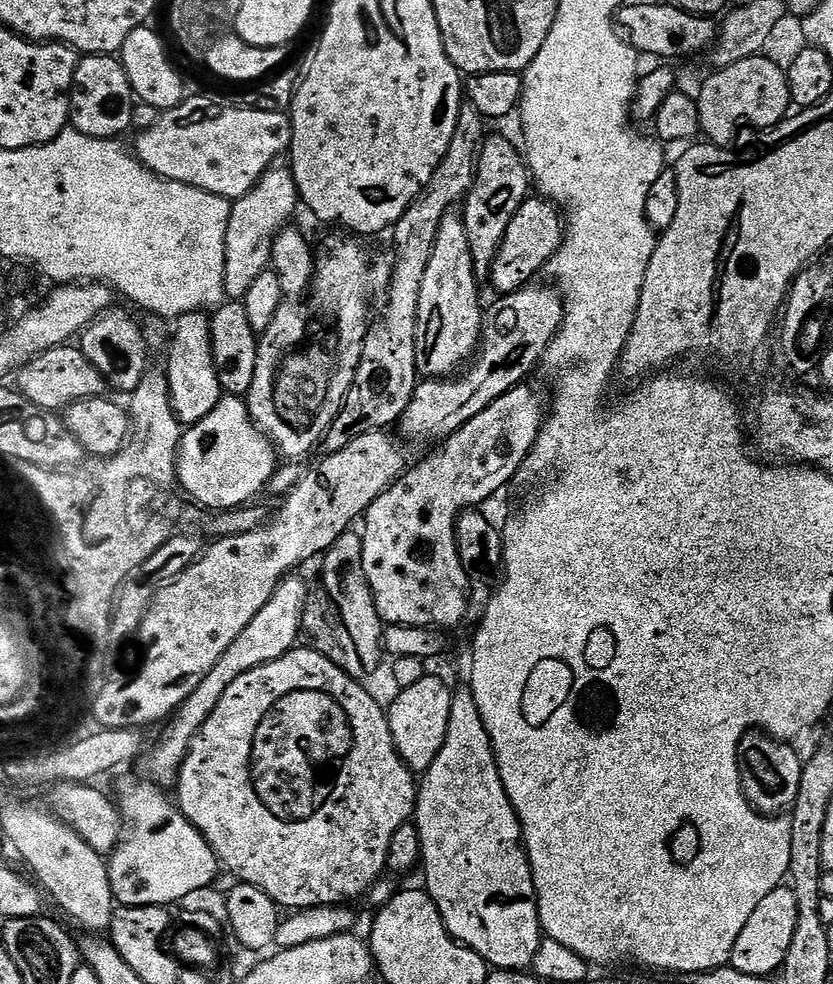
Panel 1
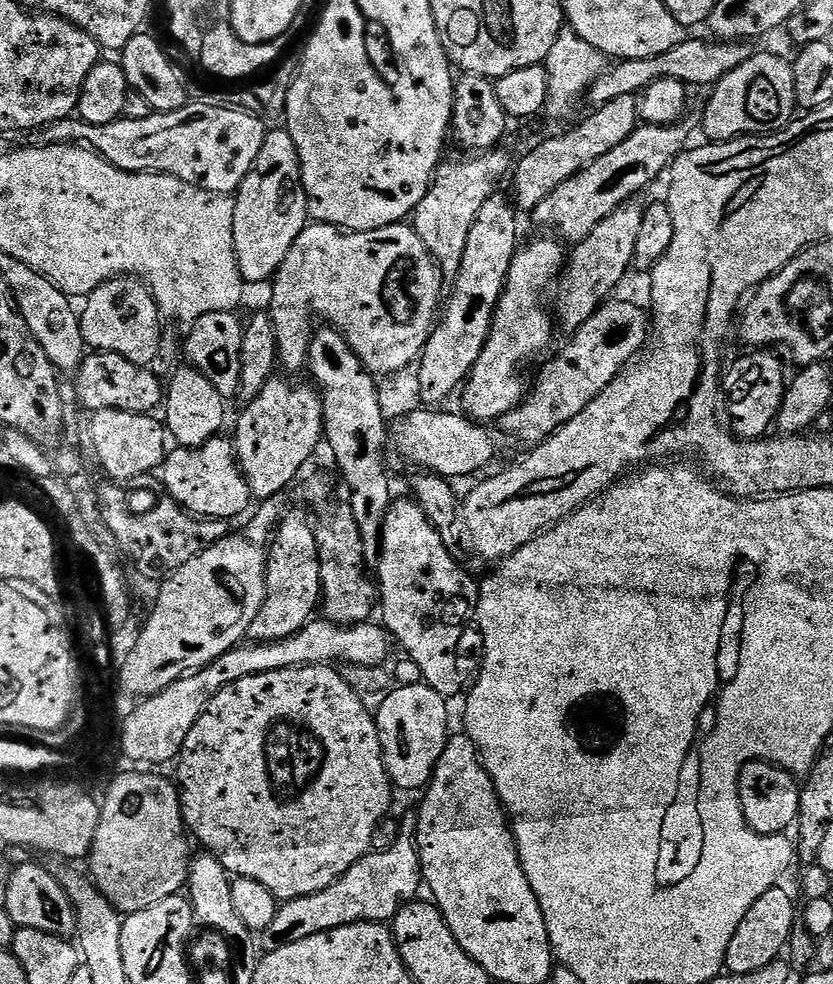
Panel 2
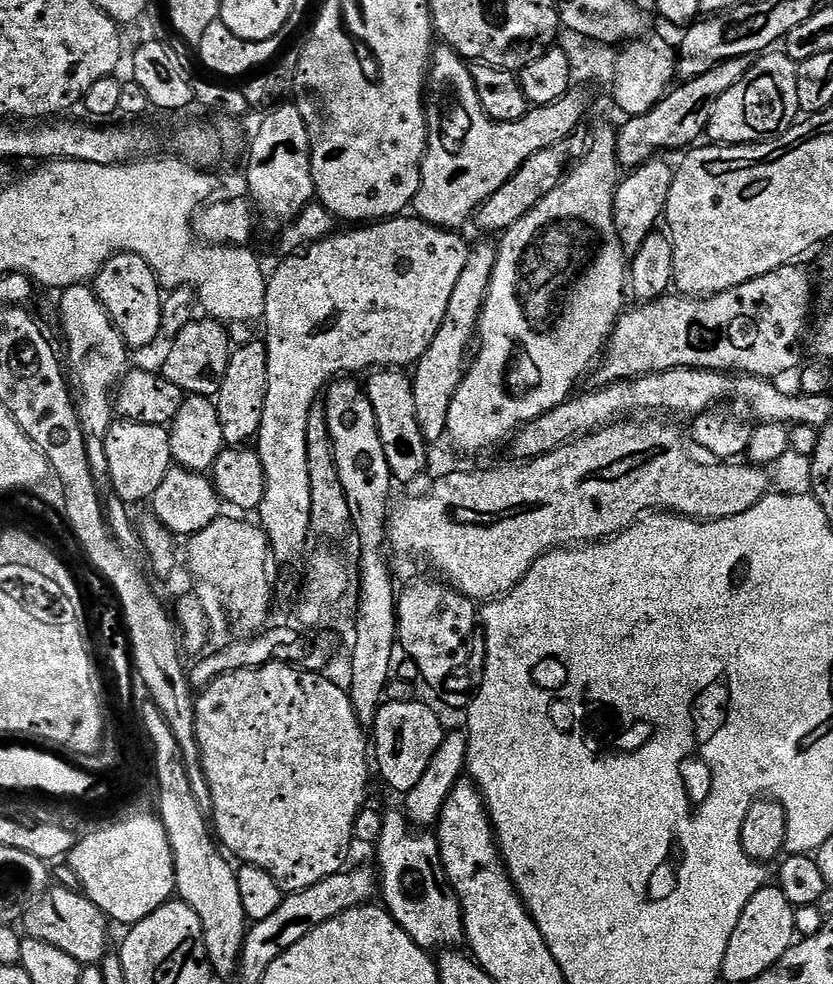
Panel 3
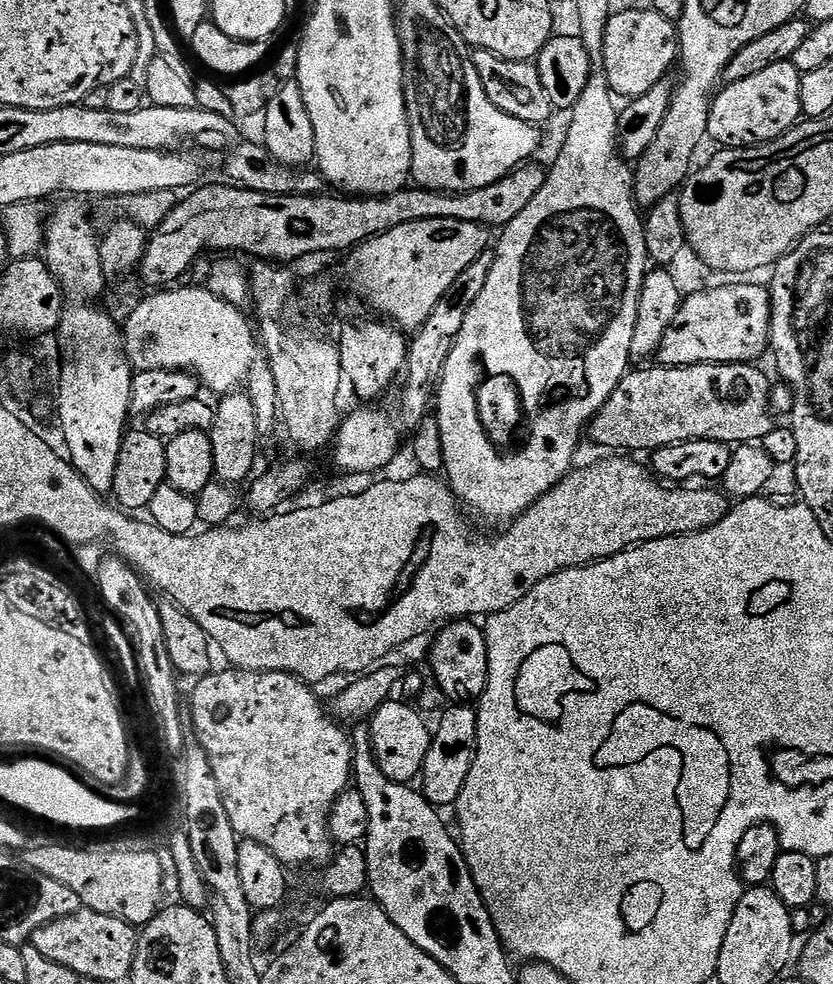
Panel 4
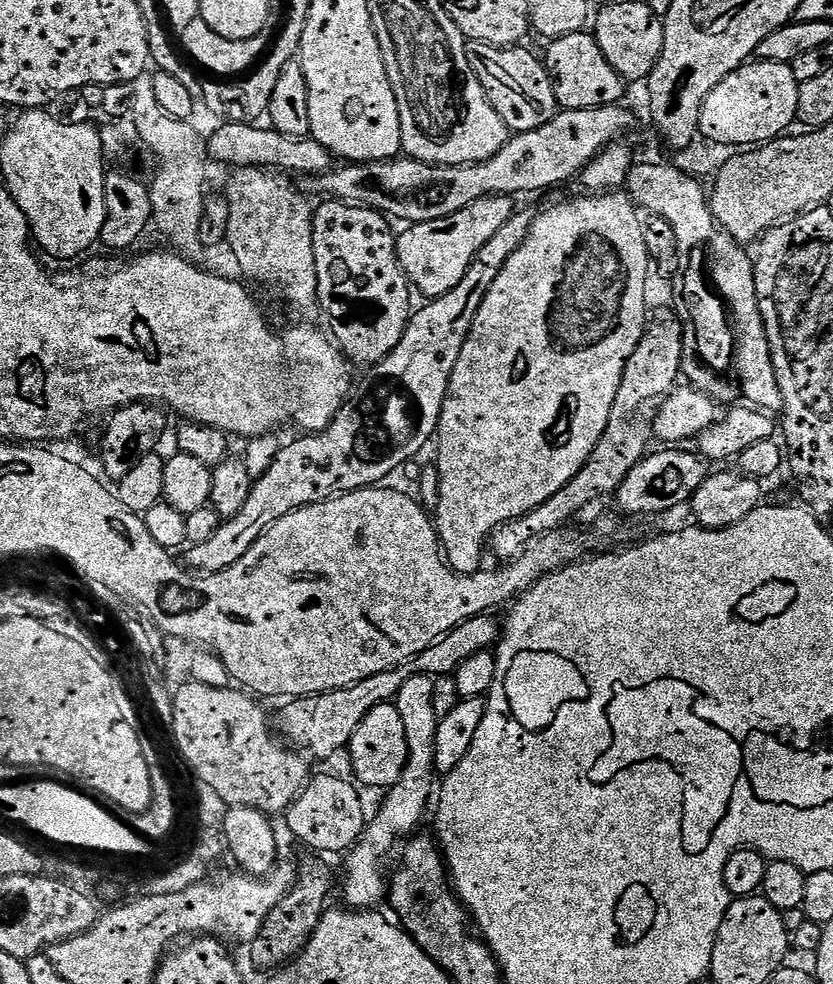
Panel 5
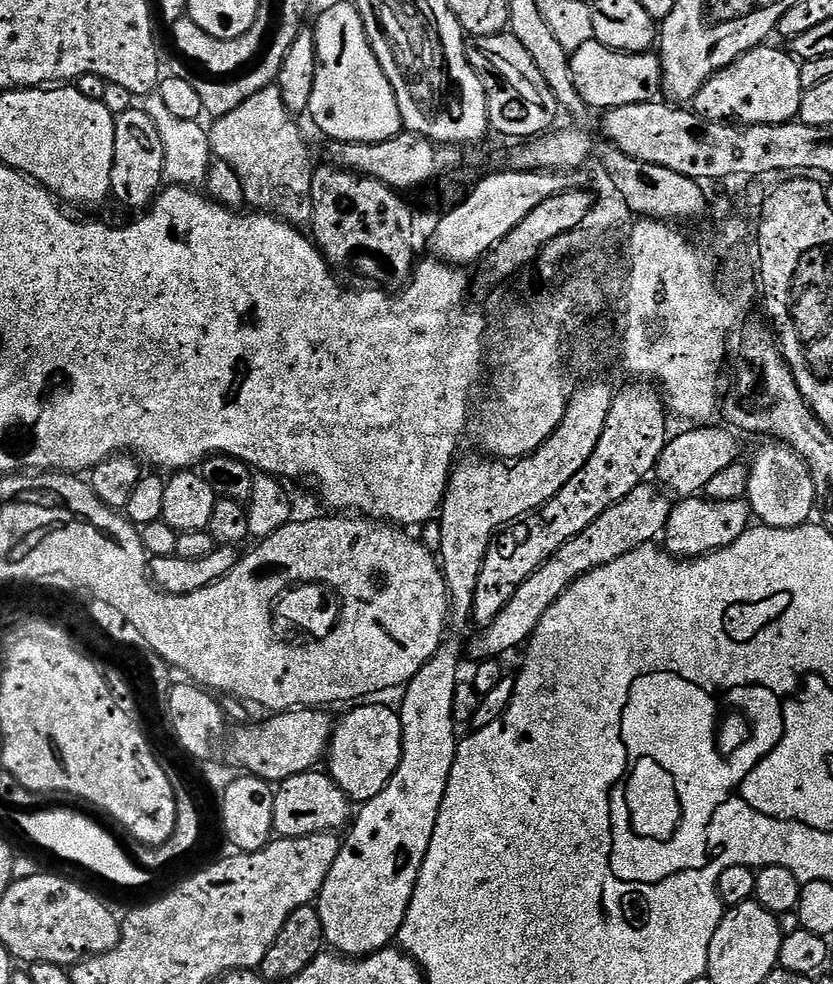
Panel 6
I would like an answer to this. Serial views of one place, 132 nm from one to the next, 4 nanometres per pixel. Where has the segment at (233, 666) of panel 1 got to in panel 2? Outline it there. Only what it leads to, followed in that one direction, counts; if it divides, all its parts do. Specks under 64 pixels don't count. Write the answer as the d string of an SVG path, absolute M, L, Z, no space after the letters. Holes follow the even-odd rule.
M304 512L283 513L283 519L274 529L274 535L268 546L268 565L266 576L266 596L258 616L251 622L247 639L258 644L269 644L282 638L290 638L295 632L308 625L309 620L317 615L322 604L320 591L320 547L316 541L316 529L313 521L308 521Z

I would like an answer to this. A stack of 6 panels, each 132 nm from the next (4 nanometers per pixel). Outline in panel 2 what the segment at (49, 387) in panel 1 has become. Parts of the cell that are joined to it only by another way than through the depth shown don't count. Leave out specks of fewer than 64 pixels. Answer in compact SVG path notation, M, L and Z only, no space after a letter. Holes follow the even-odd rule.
M93 351L91 354L85 355L80 368L74 373L74 380L76 380L76 396L80 399L81 406L85 408L85 413L88 414L98 410L114 410L115 408L127 412L147 412L152 414L163 405L166 395L165 381L156 376L151 367L135 364L113 352Z

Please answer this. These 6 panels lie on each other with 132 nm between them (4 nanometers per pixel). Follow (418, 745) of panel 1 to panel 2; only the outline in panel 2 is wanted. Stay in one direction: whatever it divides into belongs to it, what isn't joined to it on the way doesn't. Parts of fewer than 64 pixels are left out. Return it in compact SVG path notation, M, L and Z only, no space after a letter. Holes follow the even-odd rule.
M401 684L392 688L380 701L380 709L375 709L376 729L380 735L380 745L384 755L384 765L388 771L393 785L404 792L416 792L428 787L436 769L438 758L442 758L442 750L446 750L450 729L448 729L448 704L449 701L438 690L428 684L415 684L406 686Z

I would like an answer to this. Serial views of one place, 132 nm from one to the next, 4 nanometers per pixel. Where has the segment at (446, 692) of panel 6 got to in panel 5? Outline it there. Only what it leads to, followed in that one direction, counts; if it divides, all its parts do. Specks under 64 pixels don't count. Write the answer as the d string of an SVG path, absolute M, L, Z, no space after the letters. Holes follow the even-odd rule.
M412 676L410 679L408 679L406 682L402 682L402 690L398 690L398 694L395 698L395 706L398 710L398 714L402 714L402 726L406 726L406 744L408 746L408 762L406 766L404 767L404 773L402 774L402 778L397 782L393 788L387 789L386 795L388 796L384 800L384 805L381 806L380 809L376 812L376 817L369 819L367 821L366 827L364 829L364 834L361 836L360 841L356 843L355 848L351 849L347 853L346 859L348 859L348 873L344 876L344 900L343 903L347 905L347 907L353 909L353 910L372 910L375 909L377 906L380 906L380 903L383 905L386 900L386 893L389 886L389 881L386 879L386 872L384 876L384 868L382 865L380 865L380 859L383 858L384 855L387 854L388 851L391 850L392 847L395 846L396 840L403 841L405 838L411 837L413 833L417 831L416 828L419 826L420 823L424 820L424 811L428 808L428 799L433 799L434 796L434 788L432 792L432 783L435 782L435 780L438 780L438 773L436 770L436 727L438 725L438 719L435 714L434 710L434 692L435 692L435 679L431 676Z

